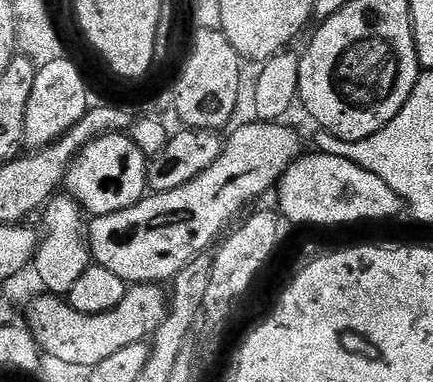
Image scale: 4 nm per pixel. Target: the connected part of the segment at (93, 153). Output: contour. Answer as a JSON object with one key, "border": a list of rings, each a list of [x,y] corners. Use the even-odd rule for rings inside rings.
{"border":[[[112,133],[97,137],[85,149],[81,149],[75,156],[74,163],[67,170],[65,180],[66,194],[70,195],[88,216],[108,215],[117,213],[121,209],[129,209],[134,203],[140,203],[148,194],[147,168],[149,157],[137,149],[137,145],[131,140],[130,134]]]}

